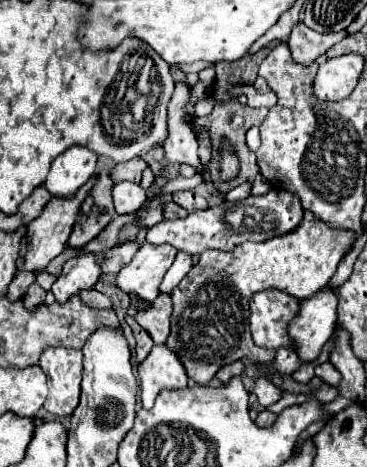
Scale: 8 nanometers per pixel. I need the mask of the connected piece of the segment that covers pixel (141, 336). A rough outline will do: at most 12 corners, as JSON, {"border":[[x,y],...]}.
{"border":[[127,316],[127,324],[133,328],[137,346],[137,362],[153,348],[153,340],[133,316]]}

